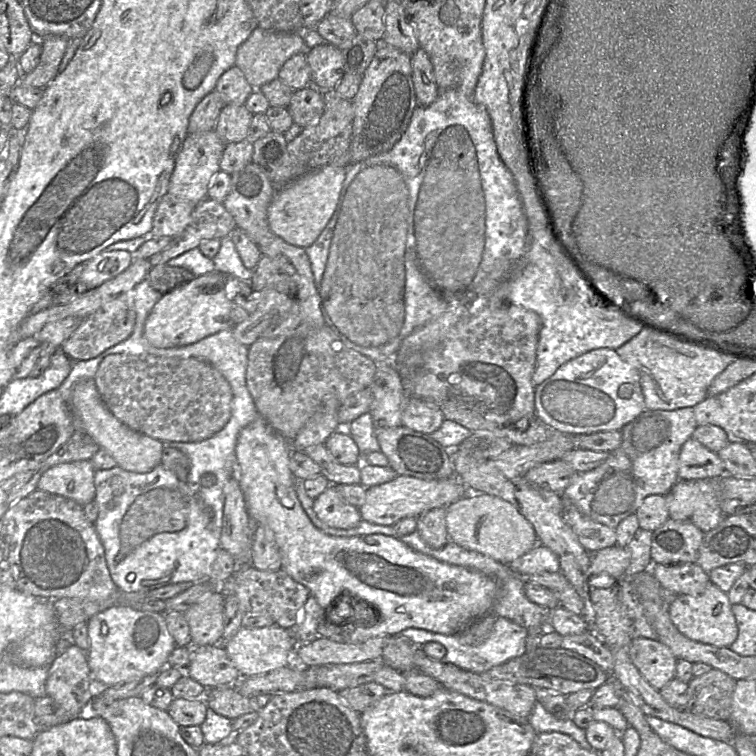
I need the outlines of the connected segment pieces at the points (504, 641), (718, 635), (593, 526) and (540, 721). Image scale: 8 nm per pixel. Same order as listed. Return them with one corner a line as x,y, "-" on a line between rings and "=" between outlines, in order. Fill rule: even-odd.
497,616
489,636
478,644
468,644
465,641
465,637
461,637
458,634
444,635
416,628
408,628
400,635
418,646
423,646
427,642
437,642
446,649
446,656
443,662
478,674
519,657
527,651
527,629
501,616
=
710,583
702,594
676,595
670,603
669,615
673,625
687,638
716,647
729,647
738,636
731,605
728,595
=
565,499
562,516
588,553
616,545
615,529
591,520
=
538,701
535,703
529,716
529,723
537,734
560,732
572,737
582,748
586,750
593,749
586,740
584,729
576,726
572,720
561,720
554,717

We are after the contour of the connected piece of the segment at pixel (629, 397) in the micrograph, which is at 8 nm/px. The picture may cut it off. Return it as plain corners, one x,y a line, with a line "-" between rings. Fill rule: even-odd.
609,348
588,351
561,365
552,376
535,387
534,406
541,423
554,432
571,435
620,431
646,409
638,371

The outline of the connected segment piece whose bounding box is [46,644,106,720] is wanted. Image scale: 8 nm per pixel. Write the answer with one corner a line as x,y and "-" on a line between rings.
72,644
66,651
58,654
54,661
49,665
48,677
46,681
47,696
52,698
55,702
60,704
70,715
71,720
78,718
81,712
85,712
93,697
98,696
99,688
106,688
99,686
91,675
91,671
87,661
87,652
84,652
76,644

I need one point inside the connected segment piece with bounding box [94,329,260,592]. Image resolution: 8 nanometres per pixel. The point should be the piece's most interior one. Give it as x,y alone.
157,530

